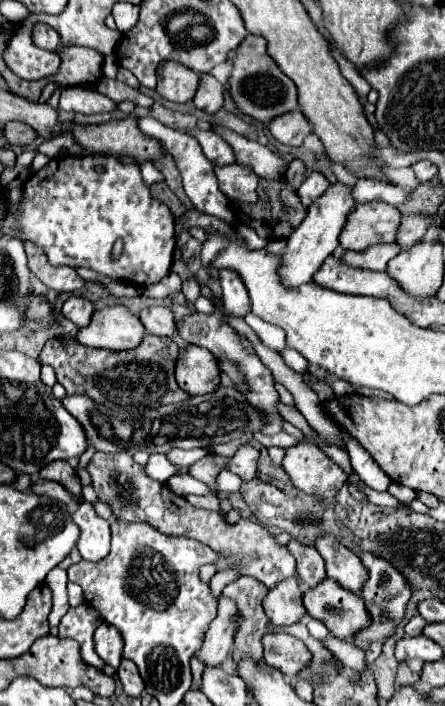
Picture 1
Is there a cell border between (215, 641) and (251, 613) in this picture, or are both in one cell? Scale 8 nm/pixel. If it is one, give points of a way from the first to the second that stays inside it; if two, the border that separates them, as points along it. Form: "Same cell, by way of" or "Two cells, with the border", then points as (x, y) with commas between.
Two cells, with the border (229, 656), (231, 649), (234, 645), (235, 635), (238, 626)

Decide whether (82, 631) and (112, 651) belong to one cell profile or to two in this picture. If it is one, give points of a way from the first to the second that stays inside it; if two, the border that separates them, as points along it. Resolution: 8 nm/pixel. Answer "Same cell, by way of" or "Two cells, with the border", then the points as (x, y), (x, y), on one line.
Two cells, with the border (103, 621), (96, 628), (93, 641), (96, 654), (107, 665)

